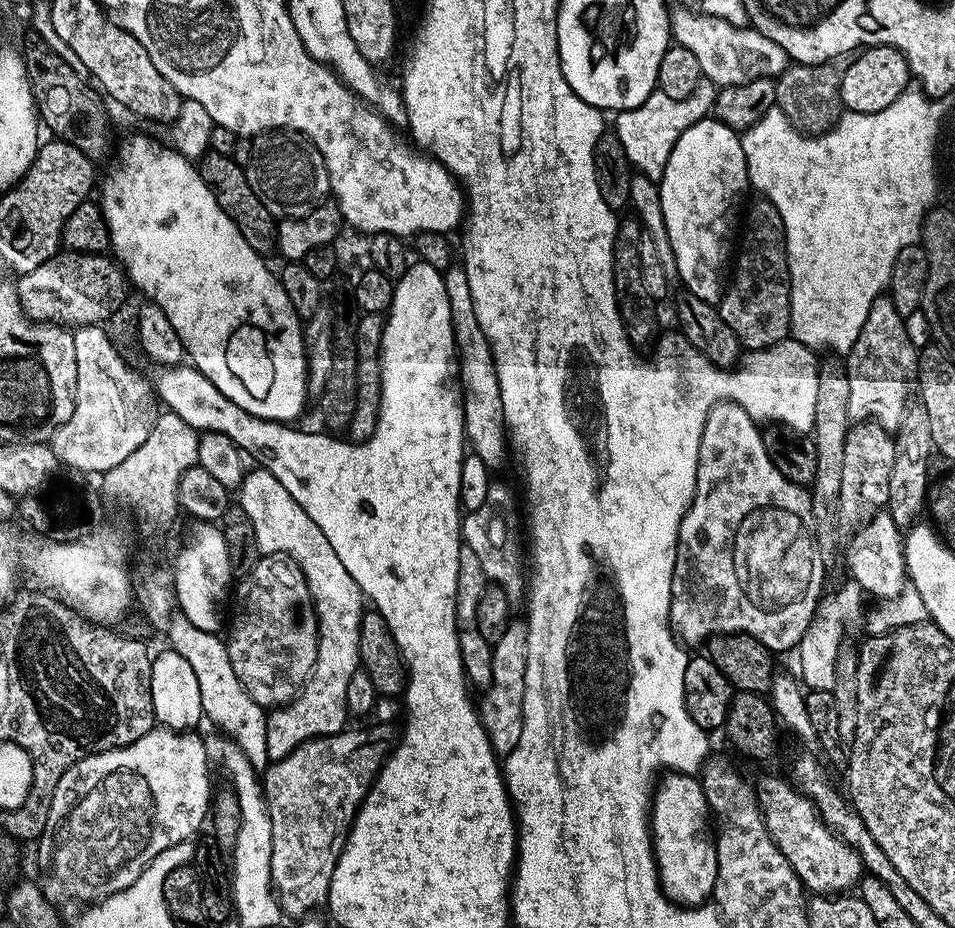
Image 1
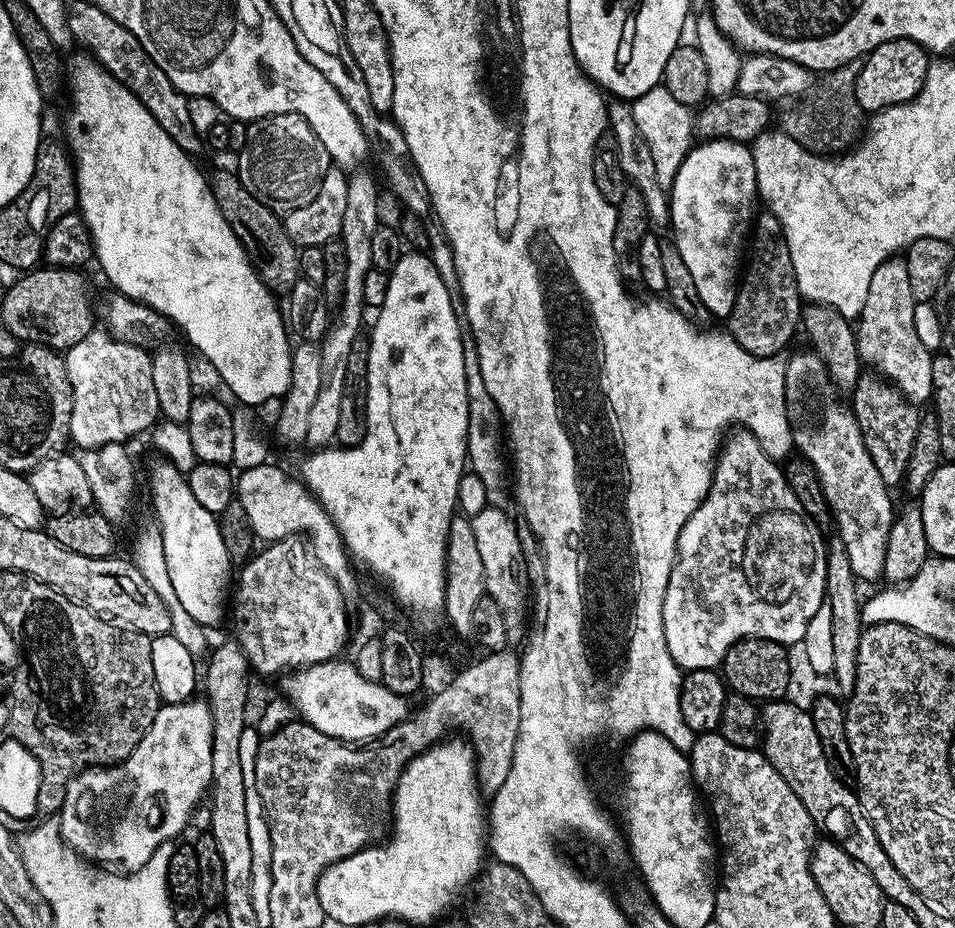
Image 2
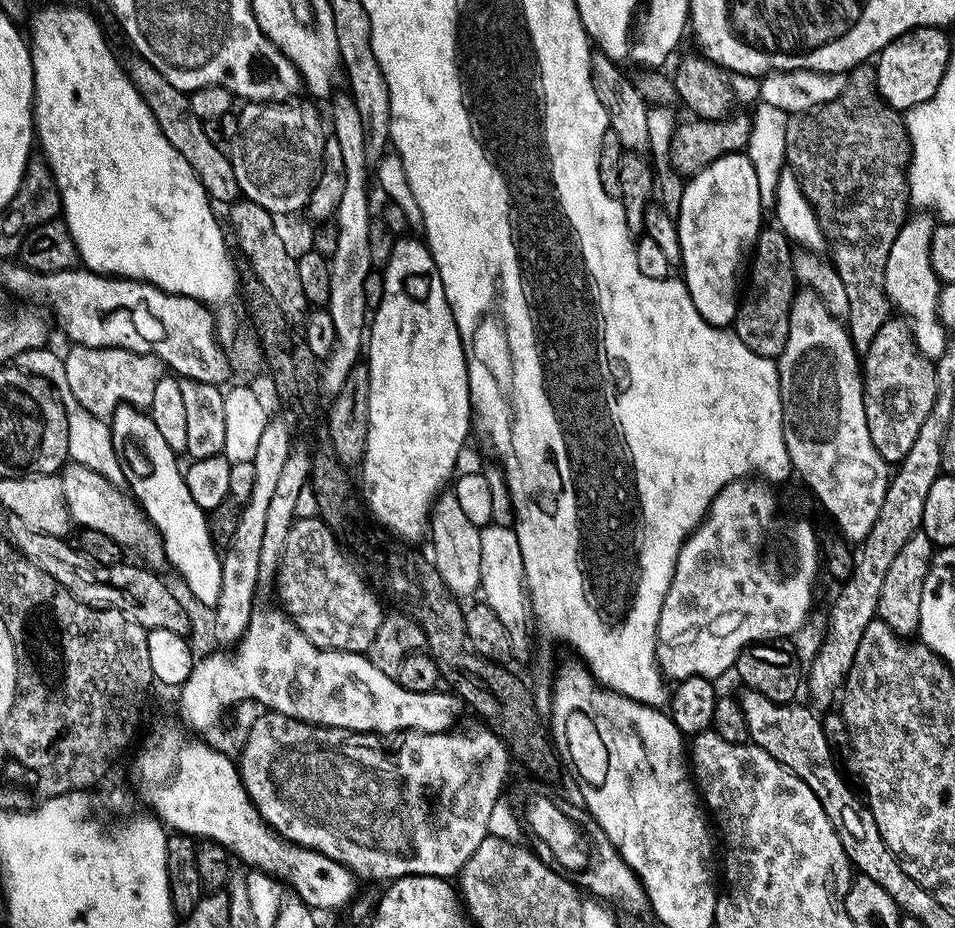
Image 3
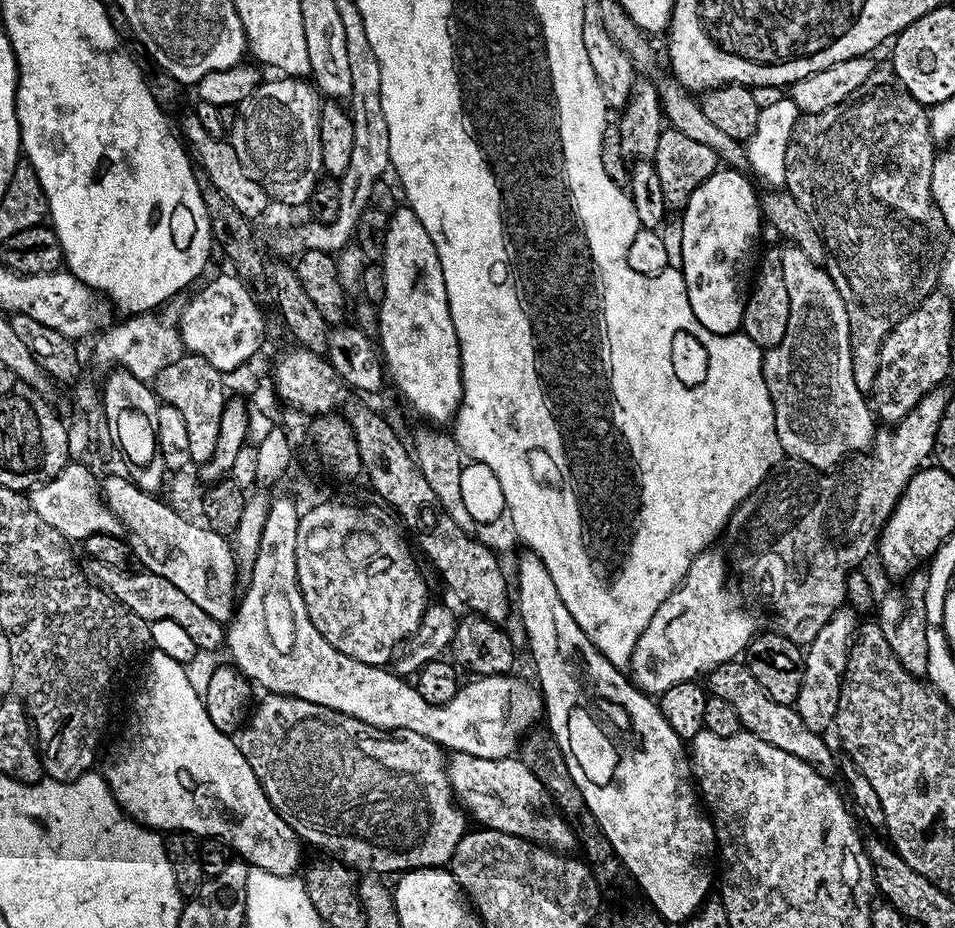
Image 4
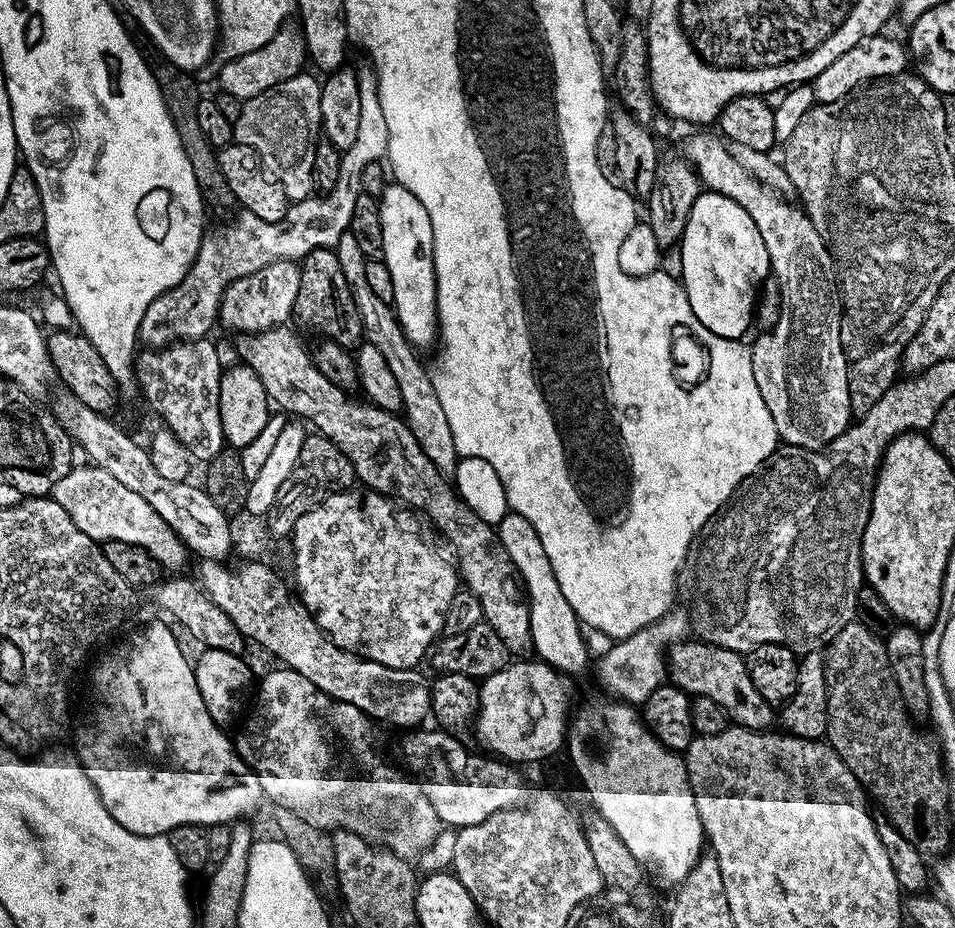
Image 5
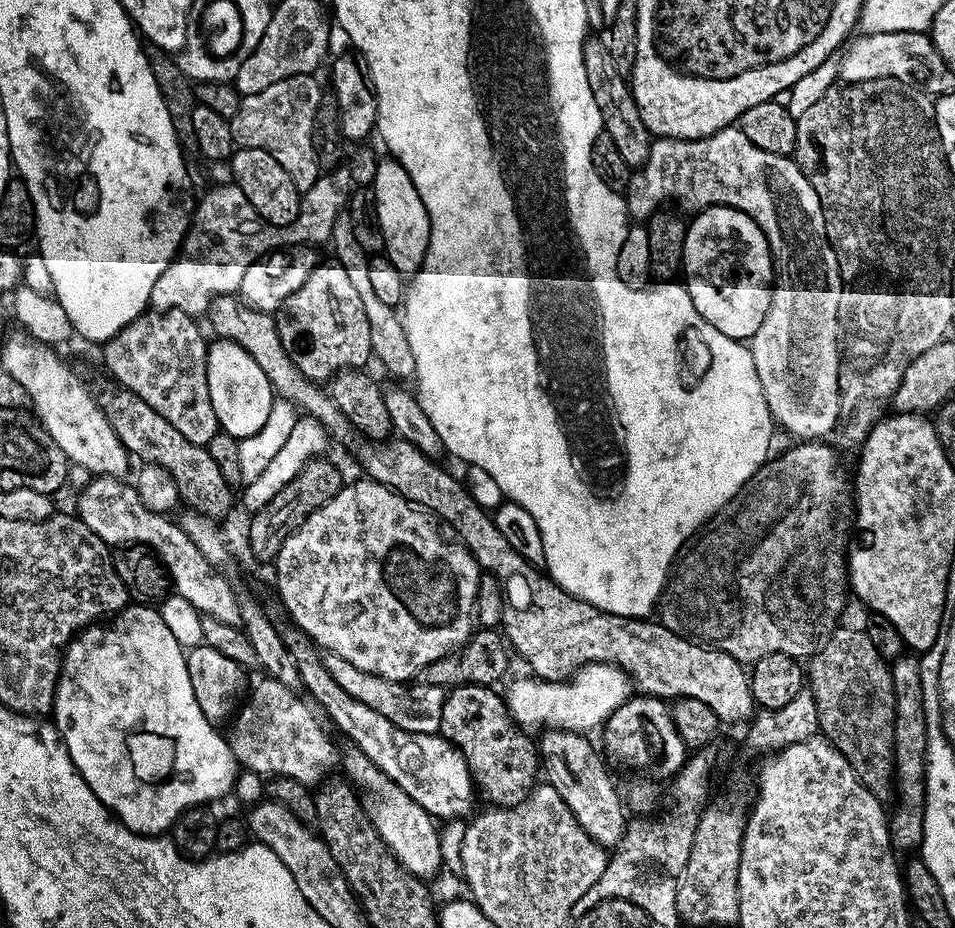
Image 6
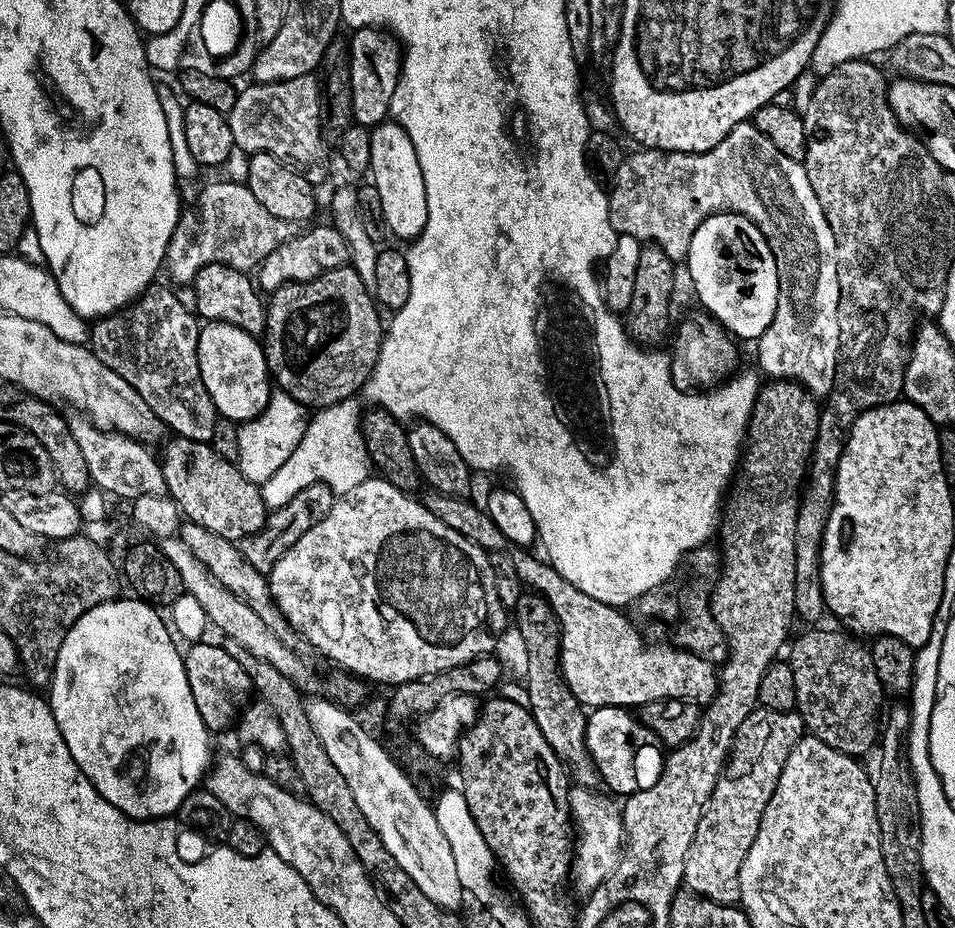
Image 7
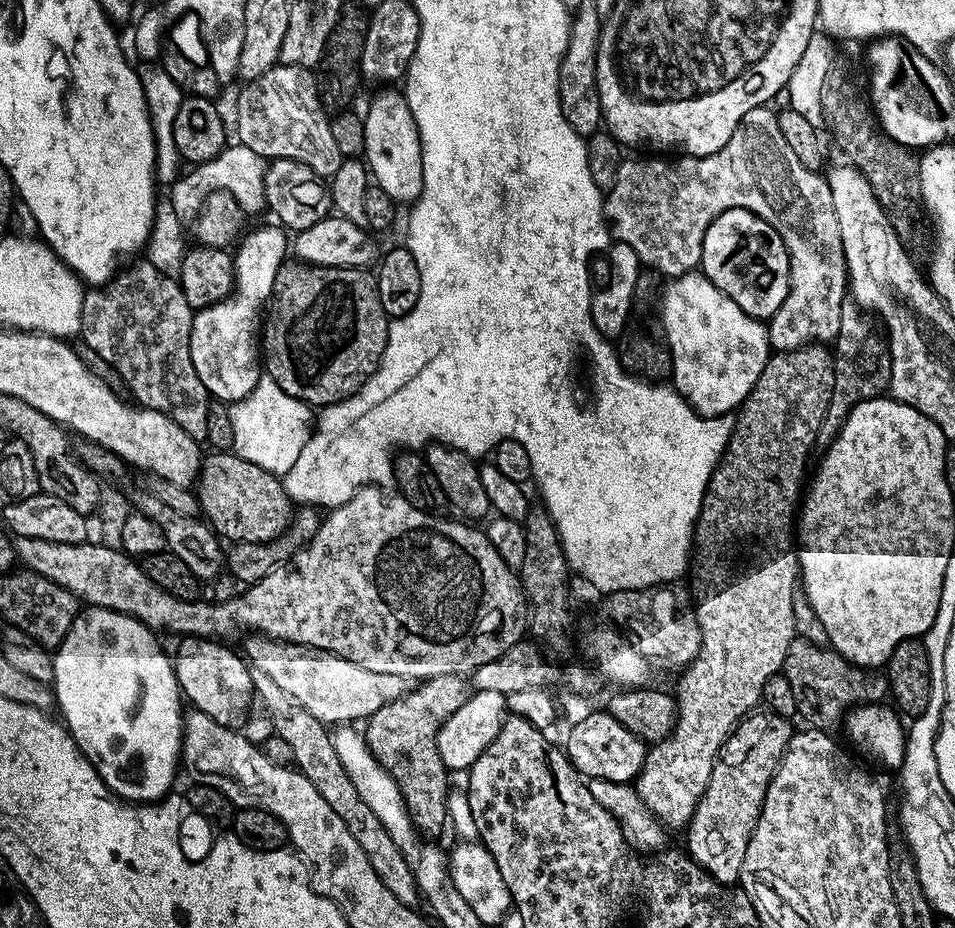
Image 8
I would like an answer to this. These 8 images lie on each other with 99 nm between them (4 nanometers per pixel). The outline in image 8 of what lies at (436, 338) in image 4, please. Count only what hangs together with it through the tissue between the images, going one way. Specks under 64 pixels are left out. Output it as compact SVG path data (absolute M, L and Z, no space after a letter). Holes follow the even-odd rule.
M388 86L380 92L368 104L368 112L363 113L364 129L366 130L366 146L364 147L363 159L366 161L371 179L375 187L386 190L390 198L397 205L411 205L422 194L422 146L418 126L414 122L414 114L410 114L410 106L406 102L403 91Z

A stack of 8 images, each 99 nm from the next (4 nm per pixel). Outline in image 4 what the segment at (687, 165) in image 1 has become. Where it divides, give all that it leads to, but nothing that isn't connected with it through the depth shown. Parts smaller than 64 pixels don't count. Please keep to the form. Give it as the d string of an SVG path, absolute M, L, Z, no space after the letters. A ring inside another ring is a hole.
M717 170L713 176L706 178L706 182L702 182L702 186L698 186L698 190L694 190L694 194L690 194L690 202L682 210L682 282L686 286L690 310L694 310L694 318L698 318L700 325L710 330L713 336L731 336L741 331L744 301L750 291L750 273L757 255L762 200L752 189L753 181L744 175L740 170Z

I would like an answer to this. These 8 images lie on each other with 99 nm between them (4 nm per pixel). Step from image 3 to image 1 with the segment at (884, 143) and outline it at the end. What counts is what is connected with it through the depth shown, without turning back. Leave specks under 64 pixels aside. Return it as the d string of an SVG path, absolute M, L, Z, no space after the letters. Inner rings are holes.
M835 56L821 64L793 63L776 81L776 107L790 118L801 134L819 134L836 125L842 115L840 87L842 74L852 65L853 57Z

